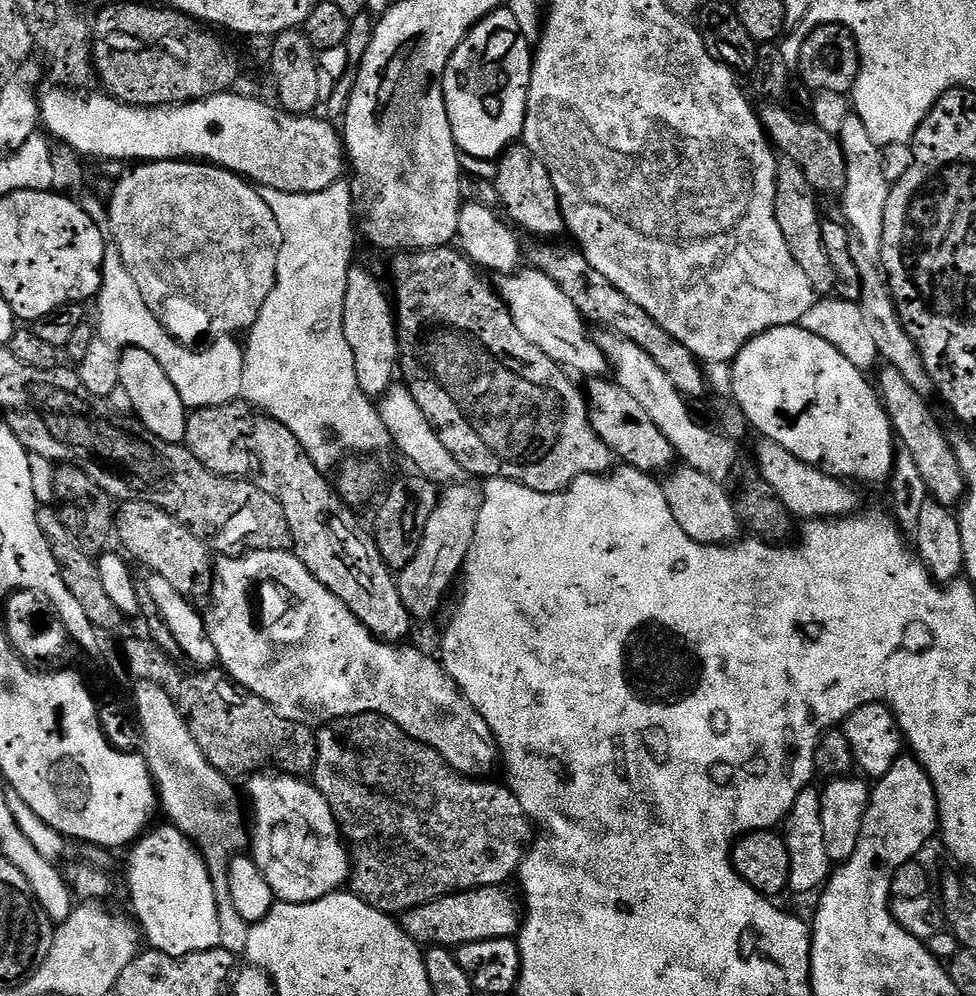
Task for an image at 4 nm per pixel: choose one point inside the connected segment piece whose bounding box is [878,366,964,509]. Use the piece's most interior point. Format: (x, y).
(917, 429)

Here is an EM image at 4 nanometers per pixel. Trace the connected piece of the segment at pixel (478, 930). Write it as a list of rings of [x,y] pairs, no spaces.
[[[503,887],[471,888],[469,892],[455,892],[453,896],[444,896],[440,900],[431,900],[417,908],[403,913],[402,927],[406,935],[420,946],[435,946],[455,950],[466,942],[483,940],[507,940],[515,937],[522,927],[522,912],[516,909],[516,900]]]

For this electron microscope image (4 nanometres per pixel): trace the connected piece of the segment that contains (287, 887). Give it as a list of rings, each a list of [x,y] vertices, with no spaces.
[[[256,774],[247,781],[247,784],[248,796],[246,792],[246,800],[247,803],[248,800],[252,803],[252,812],[250,808],[250,855],[252,859],[255,860],[258,870],[262,870],[266,882],[270,884],[270,890],[274,890],[277,901],[286,904],[309,904],[315,900],[321,900],[323,896],[329,896],[332,892],[343,889],[350,880],[350,857],[348,855],[346,841],[344,837],[340,835],[340,827],[336,825],[334,814],[326,802],[326,798],[322,798],[322,794],[319,790],[309,783],[307,779],[283,774]]]

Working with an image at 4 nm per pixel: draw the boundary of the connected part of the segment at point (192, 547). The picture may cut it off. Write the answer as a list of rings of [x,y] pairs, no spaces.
[[[141,500],[123,501],[114,512],[114,532],[118,540],[120,536],[119,547],[133,561],[136,559],[150,571],[157,572],[181,597],[200,596],[213,587],[213,553],[186,525],[179,524],[170,514],[166,514],[166,510]]]

